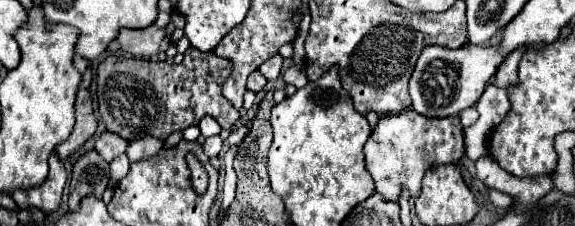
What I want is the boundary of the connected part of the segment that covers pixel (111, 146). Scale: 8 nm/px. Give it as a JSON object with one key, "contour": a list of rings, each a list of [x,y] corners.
{"contour":[[[104,131],[104,133],[100,135],[100,139],[96,141],[94,147],[96,147],[96,151],[110,163],[110,161],[114,161],[118,155],[122,155],[122,153],[126,151],[128,141],[124,141],[122,137],[118,137],[118,135],[110,133],[110,131]]]}

